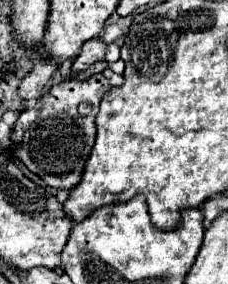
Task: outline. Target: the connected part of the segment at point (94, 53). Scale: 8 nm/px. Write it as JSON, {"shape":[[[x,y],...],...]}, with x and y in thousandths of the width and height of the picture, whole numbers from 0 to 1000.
{"shape":[[[439,130],[395,137],[377,158],[360,158],[351,194],[333,201],[333,215],[316,222],[325,250],[377,250],[386,236],[404,236],[430,215],[456,215],[456,187],[465,187],[465,151]]]}

